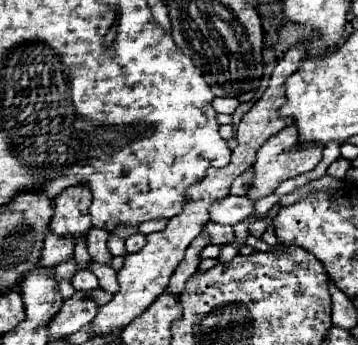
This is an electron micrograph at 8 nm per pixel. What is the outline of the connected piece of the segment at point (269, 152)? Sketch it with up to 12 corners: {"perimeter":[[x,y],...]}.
{"perimeter":[[296,126],[258,150],[250,200],[272,194],[280,182],[314,170],[324,146],[292,154]]}

